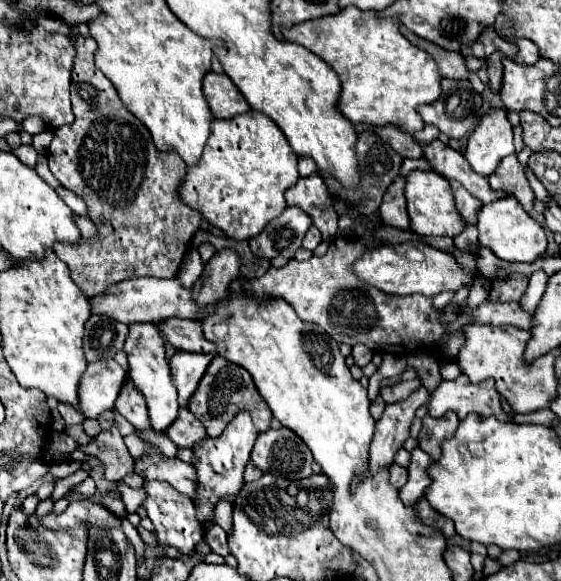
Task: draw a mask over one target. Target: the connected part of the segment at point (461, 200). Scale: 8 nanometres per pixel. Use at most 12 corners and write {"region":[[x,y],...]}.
{"region":[[451,181],[457,211],[467,225],[477,223],[477,201],[457,181]]}

